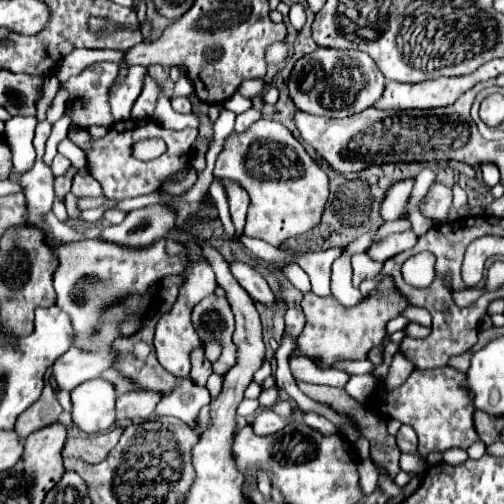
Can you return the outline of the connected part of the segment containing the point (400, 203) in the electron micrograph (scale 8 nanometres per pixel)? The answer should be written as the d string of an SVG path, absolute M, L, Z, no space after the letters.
M407 178L407 180L393 182L387 188L387 192L381 200L381 206L379 206L379 216L383 222L393 222L393 220L407 216L413 184L415 184L415 178Z

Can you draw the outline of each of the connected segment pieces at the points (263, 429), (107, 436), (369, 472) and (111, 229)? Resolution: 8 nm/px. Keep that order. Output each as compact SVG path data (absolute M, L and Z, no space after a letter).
M259 410L255 414L255 420L253 420L255 434L259 434L259 436L271 436L271 434L277 434L281 428L285 428L285 422L273 410Z
M115 426L109 432L99 432L99 434L89 434L89 436L75 436L65 444L63 456L75 456L85 462L97 464L107 454L111 448L119 442L119 436L123 434L123 426Z
M361 460L359 462L359 486L361 486L363 496L369 496L379 488L377 480L379 480L379 472L375 464L371 460Z
M163 204L131 210L119 226L107 226L101 232L101 238L107 242L143 248L167 236L175 226L175 212L167 210Z

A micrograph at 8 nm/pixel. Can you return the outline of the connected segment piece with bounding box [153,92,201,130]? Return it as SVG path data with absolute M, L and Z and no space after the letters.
M161 92L159 96L159 102L157 102L157 108L155 108L155 114L153 114L153 120L159 122L163 128L173 128L173 130L183 130L183 128L199 128L199 118L197 116L185 116L185 114L179 114L171 108L169 104L169 98Z

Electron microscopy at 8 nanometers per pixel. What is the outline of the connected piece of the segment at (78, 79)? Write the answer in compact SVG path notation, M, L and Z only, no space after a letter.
M99 62L71 78L71 82L65 82L65 88L69 90L67 108L71 110L73 124L81 128L89 128L93 124L111 126L113 118L107 96L117 72L117 64Z

